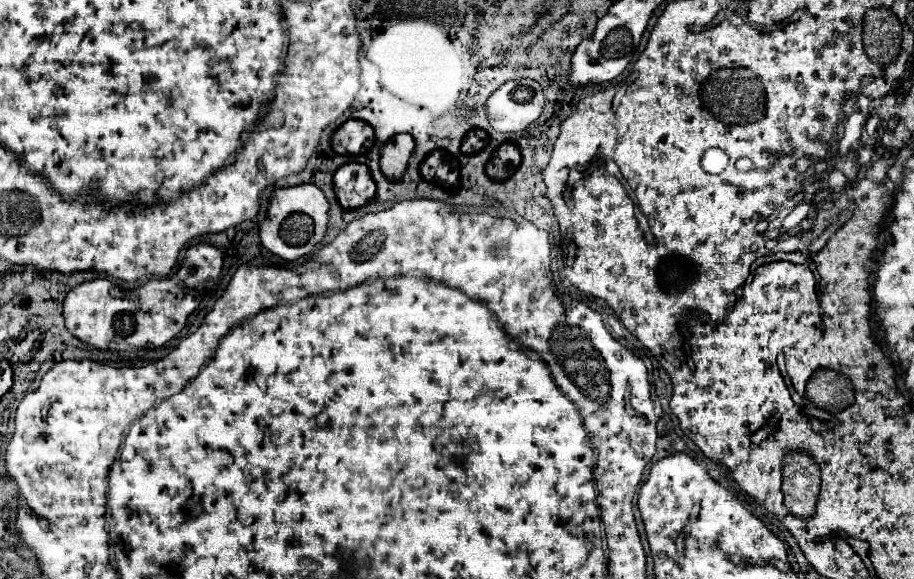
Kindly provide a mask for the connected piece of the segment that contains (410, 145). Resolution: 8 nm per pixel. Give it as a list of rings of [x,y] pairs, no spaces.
[[[410,134],[392,136],[382,148],[380,168],[388,180],[400,180],[408,170],[408,160],[414,154],[414,138]]]

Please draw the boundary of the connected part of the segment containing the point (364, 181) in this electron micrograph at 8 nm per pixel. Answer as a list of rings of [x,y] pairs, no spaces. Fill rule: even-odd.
[[[348,162],[334,174],[334,190],[342,208],[362,208],[376,196],[376,184],[366,164]]]

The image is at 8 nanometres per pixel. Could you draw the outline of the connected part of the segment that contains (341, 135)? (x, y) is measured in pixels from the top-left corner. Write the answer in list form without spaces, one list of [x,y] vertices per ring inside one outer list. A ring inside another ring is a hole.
[[[362,120],[344,122],[332,136],[332,148],[342,156],[364,154],[374,146],[374,130]]]

